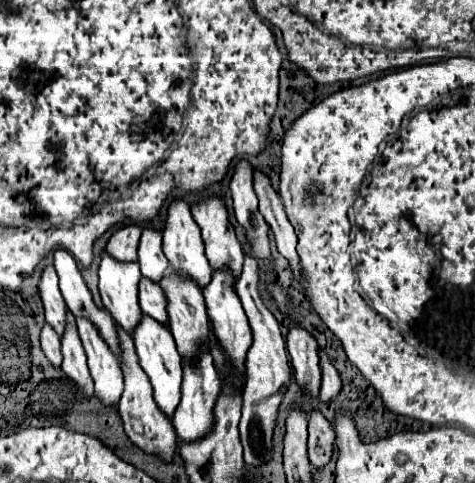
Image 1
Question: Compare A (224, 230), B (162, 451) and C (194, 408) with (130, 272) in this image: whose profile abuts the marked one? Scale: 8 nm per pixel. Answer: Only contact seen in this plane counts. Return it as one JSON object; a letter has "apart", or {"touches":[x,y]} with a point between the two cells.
{"A":"apart","B":{"touches":[123,329]},"C":"apart"}

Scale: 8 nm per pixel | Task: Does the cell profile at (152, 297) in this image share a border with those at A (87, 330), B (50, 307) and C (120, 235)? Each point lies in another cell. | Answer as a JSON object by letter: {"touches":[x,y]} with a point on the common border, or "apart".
{"A":"apart","B":"apart","C":"apart"}

